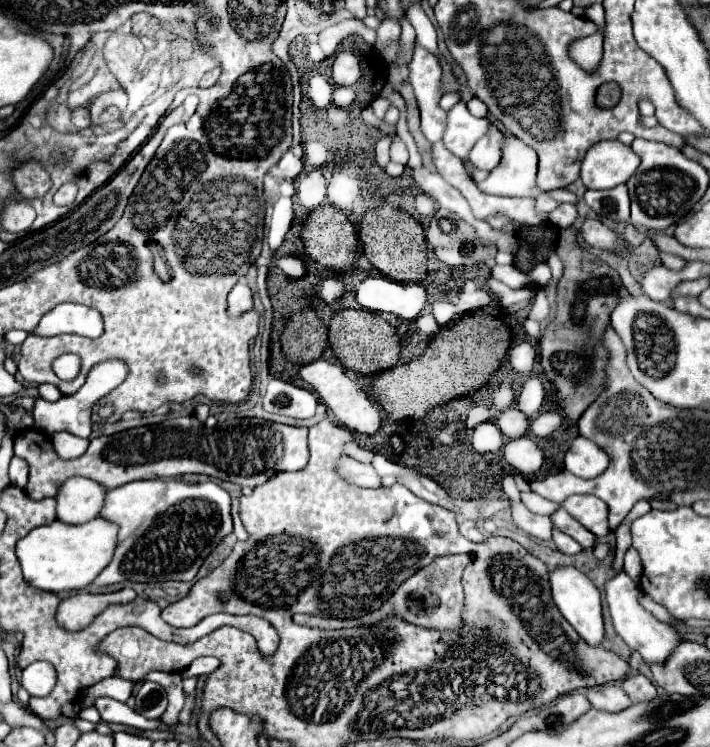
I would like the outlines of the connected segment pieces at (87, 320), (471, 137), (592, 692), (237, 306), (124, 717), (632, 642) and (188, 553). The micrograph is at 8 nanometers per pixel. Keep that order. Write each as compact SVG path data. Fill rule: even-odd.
M58 304L42 316L34 332L40 336L78 334L98 338L102 334L102 314L96 308L82 304Z
M460 100L452 112L448 112L448 128L444 134L444 146L460 159L468 157L474 144L494 126L488 118L476 118L466 110Z
M606 684L600 688L588 688L586 696L594 708L608 710L608 712L624 710L632 704L632 700L628 698L628 694L622 690L620 684Z
M242 276L242 278L238 280L238 284L232 288L232 292L228 294L228 306L230 306L228 312L230 312L232 316L240 316L240 314L244 314L246 310L250 310L252 304L254 304L252 290L250 290L246 278Z
M96 698L94 706L98 708L98 712L102 716L102 722L116 722L116 724L138 728L138 730L154 730L154 728L158 728L156 720L148 720L148 718L136 714L126 704L116 702L112 698Z
M626 572L616 574L612 580L606 582L606 600L610 608L610 616L614 622L614 628L618 636L636 652L642 654L646 664L666 664L666 660L672 656L676 646L684 642L684 636L674 630L670 624L664 624L656 620L652 614L648 614L636 600L636 594L640 594L638 582L634 582Z
M180 480L128 482L106 494L100 518L118 526L112 562L92 584L194 580L204 558L232 532L230 496L216 482L186 484Z

